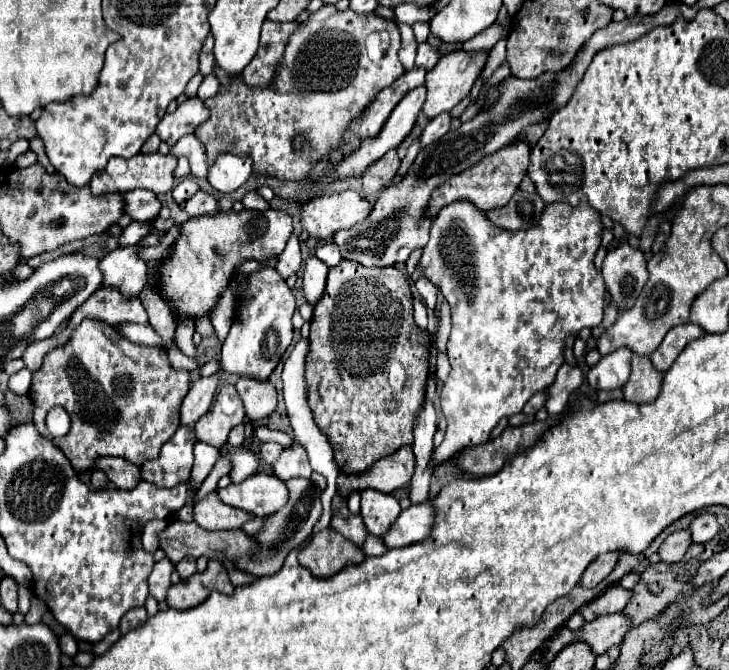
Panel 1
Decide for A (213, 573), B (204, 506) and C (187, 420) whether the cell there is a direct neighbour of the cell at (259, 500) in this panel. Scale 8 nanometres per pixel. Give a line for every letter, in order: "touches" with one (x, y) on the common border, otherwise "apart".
A: apart
B: touches (233, 506)
C: apart

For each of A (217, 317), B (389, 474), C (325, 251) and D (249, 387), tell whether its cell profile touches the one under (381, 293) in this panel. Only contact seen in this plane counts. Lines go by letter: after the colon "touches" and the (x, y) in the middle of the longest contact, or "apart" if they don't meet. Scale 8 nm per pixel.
A: apart
B: touches (375, 462)
C: touches (337, 264)
D: apart

